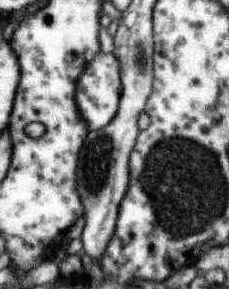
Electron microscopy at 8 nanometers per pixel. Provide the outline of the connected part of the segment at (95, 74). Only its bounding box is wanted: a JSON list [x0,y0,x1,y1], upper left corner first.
[77,53,124,131]

